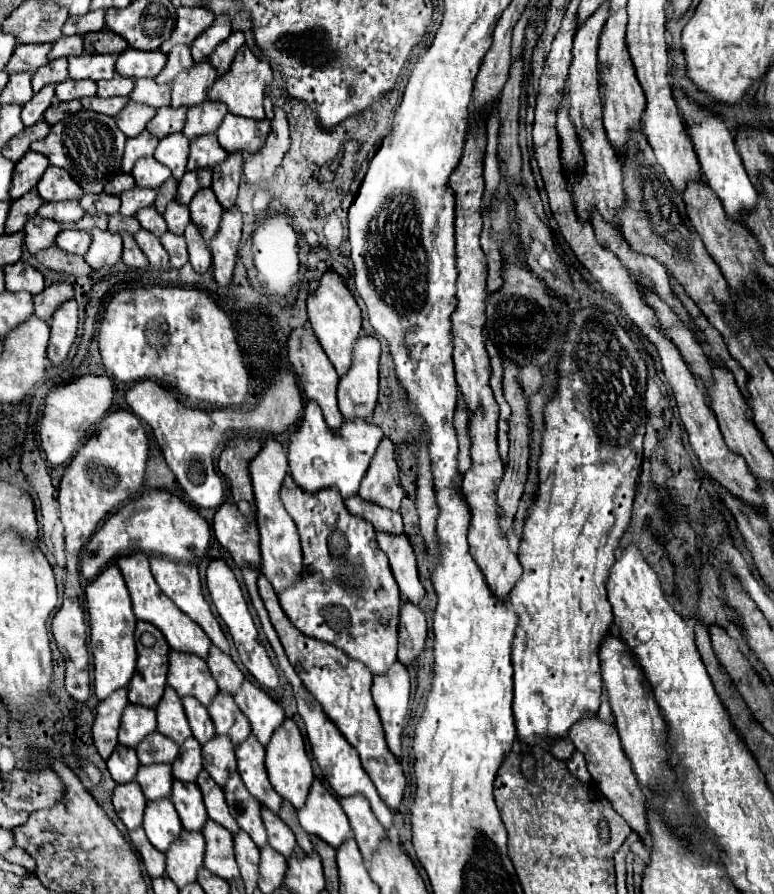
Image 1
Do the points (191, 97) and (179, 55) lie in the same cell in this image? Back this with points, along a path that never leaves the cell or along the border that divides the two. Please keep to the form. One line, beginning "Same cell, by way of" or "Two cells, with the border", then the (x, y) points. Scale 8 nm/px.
Two cells, with the border (171, 83), (174, 81), (174, 78), (177, 78), (178, 74), (181, 74), (183, 71), (189, 70), (195, 63)

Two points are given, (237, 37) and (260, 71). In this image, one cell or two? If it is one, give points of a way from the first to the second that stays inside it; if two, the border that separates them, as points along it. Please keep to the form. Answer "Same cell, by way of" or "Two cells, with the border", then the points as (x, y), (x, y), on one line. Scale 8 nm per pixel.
Two cells, with the border (219, 75), (226, 74), (230, 69), (230, 64), (234, 61), (236, 52), (245, 44)

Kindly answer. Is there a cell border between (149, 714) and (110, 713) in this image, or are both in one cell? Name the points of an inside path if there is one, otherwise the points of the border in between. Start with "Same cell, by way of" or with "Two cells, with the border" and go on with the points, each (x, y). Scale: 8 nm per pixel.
Two cells, with the border (119, 743), (118, 734), (120, 729), (122, 712), (129, 703)

